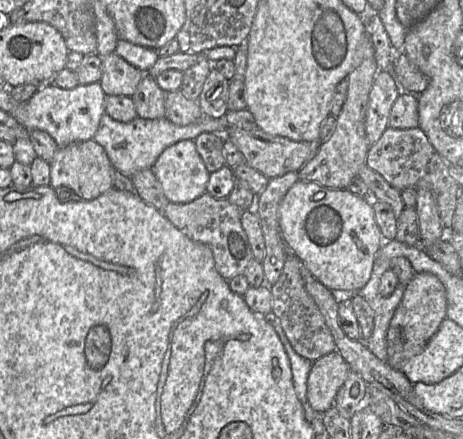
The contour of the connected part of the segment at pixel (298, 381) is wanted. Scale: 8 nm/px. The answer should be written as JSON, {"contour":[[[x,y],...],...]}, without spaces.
{"contour":[[[271,313],[266,318],[268,318],[268,321],[274,327],[289,357],[296,395],[303,405],[307,404],[307,380],[312,364],[315,361],[310,361],[295,352],[277,317]]]}

